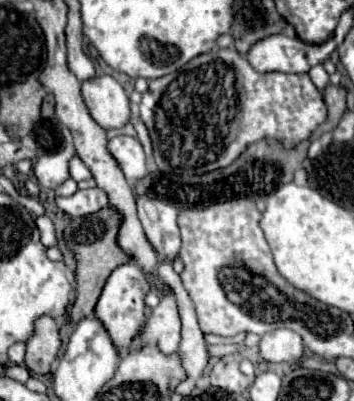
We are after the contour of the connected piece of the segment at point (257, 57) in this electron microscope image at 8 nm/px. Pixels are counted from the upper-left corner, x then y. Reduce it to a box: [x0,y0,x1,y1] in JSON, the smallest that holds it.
[247,34,335,74]

